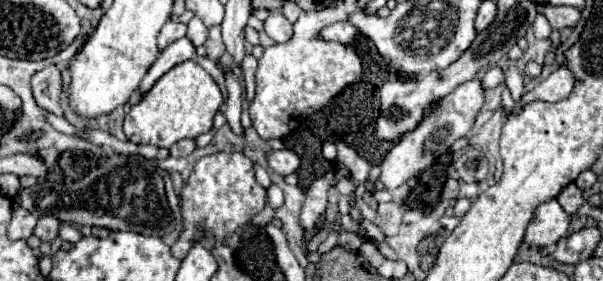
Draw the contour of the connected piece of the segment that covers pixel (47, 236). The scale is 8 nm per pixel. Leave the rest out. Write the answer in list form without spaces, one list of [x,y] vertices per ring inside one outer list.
[[[42,216],[34,228],[34,234],[46,242],[54,240],[58,236],[58,230],[60,230],[60,220],[56,216]]]

